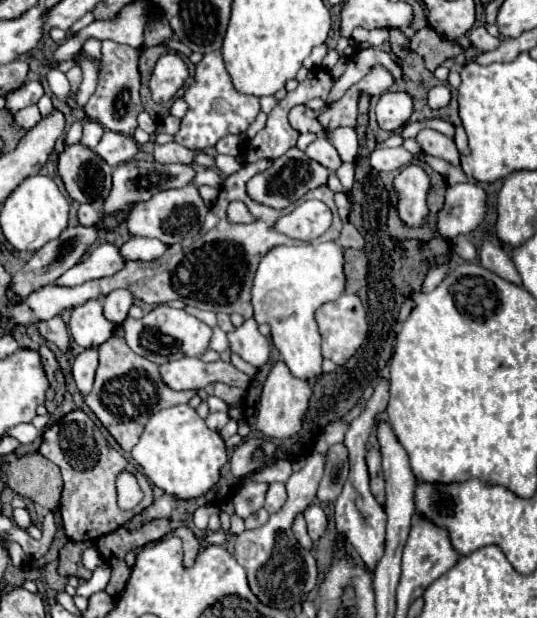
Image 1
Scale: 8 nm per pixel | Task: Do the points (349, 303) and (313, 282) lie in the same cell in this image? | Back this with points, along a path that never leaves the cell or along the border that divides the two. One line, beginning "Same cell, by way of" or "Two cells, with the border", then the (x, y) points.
Two cells, with the border (323, 358), (321, 353), (321, 334), (316, 322), (316, 312), (320, 306), (337, 300), (345, 293)

